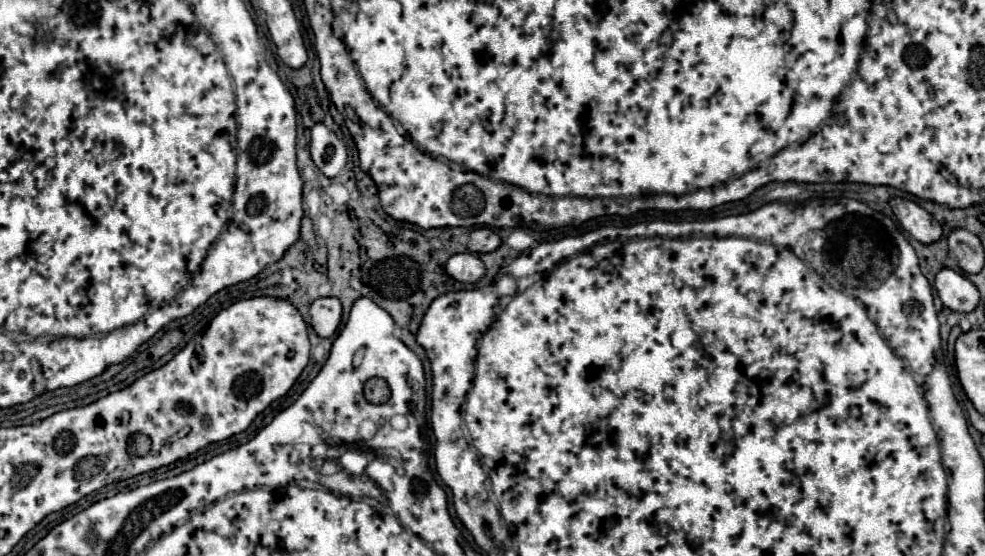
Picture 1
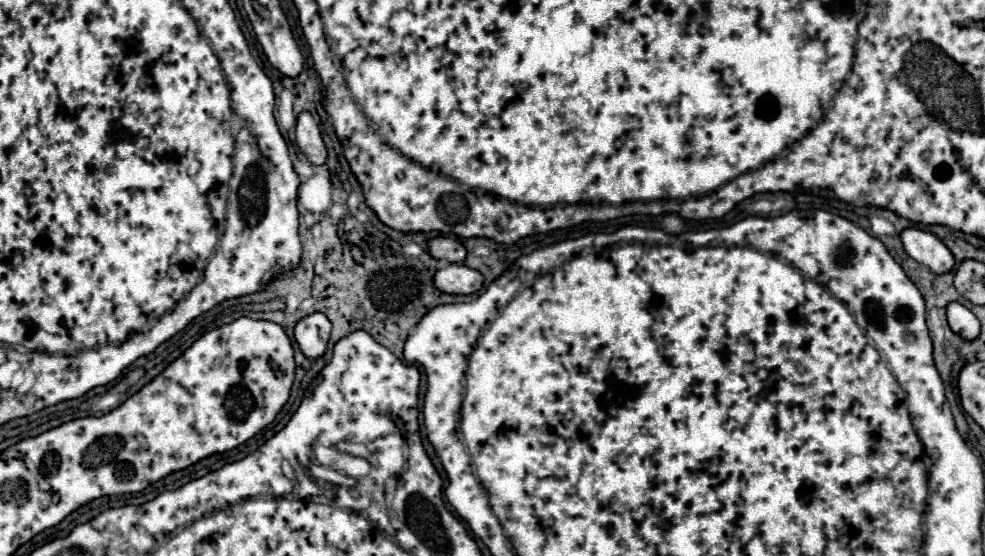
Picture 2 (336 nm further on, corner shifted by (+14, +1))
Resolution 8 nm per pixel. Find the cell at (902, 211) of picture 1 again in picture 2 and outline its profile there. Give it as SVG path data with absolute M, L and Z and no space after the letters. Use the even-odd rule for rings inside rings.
M906 228L900 234L906 252L918 262L928 266L934 274L946 274L954 268L954 256L944 246L940 238L936 238L930 232L922 232L916 228Z

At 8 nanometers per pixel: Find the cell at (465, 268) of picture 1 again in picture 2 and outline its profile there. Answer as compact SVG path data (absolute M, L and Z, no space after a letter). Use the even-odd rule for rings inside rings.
M448 264L446 268L440 268L434 276L436 288L440 288L446 294L474 294L482 288L484 276L478 270L472 270L468 266Z

